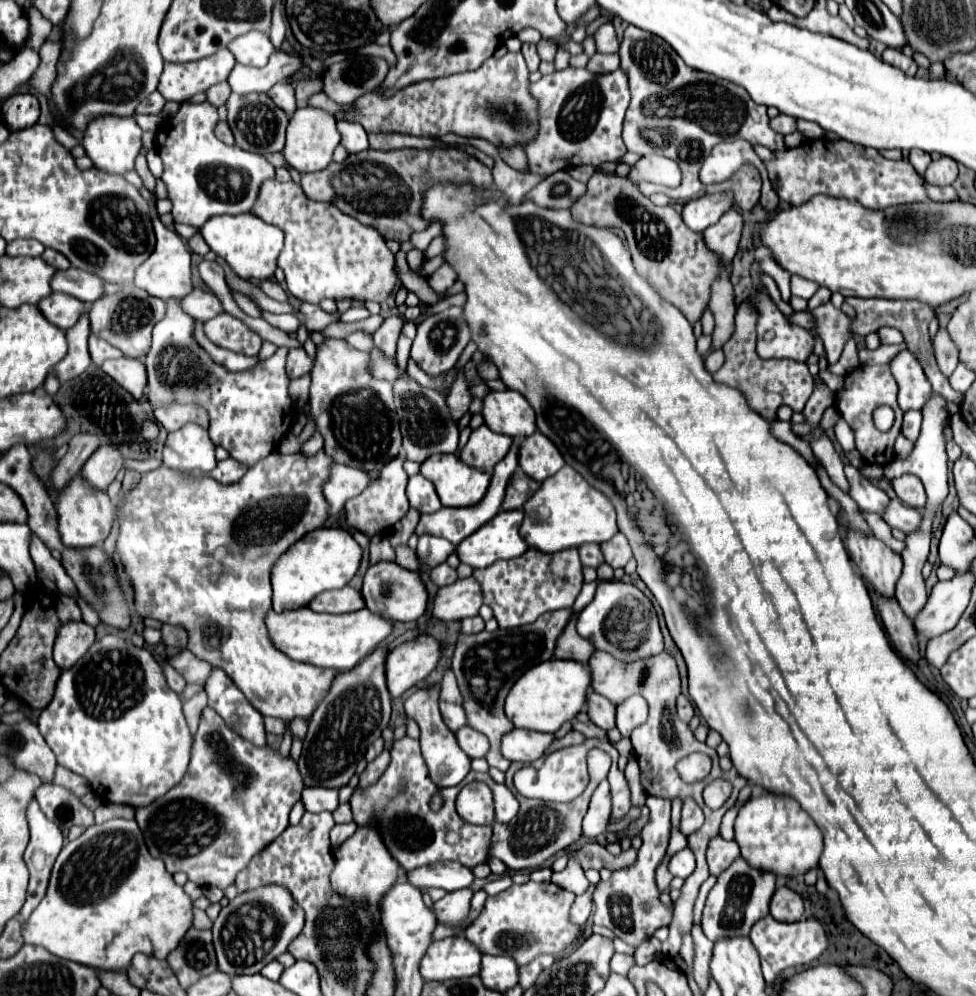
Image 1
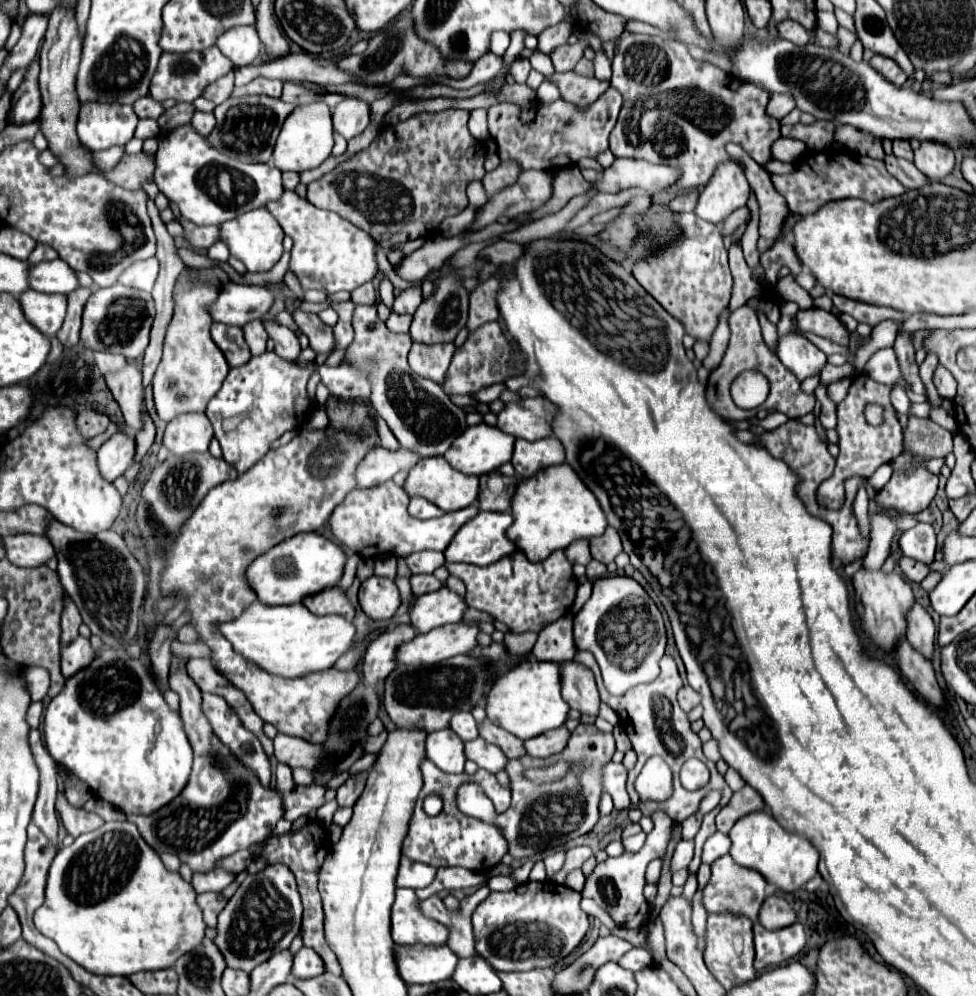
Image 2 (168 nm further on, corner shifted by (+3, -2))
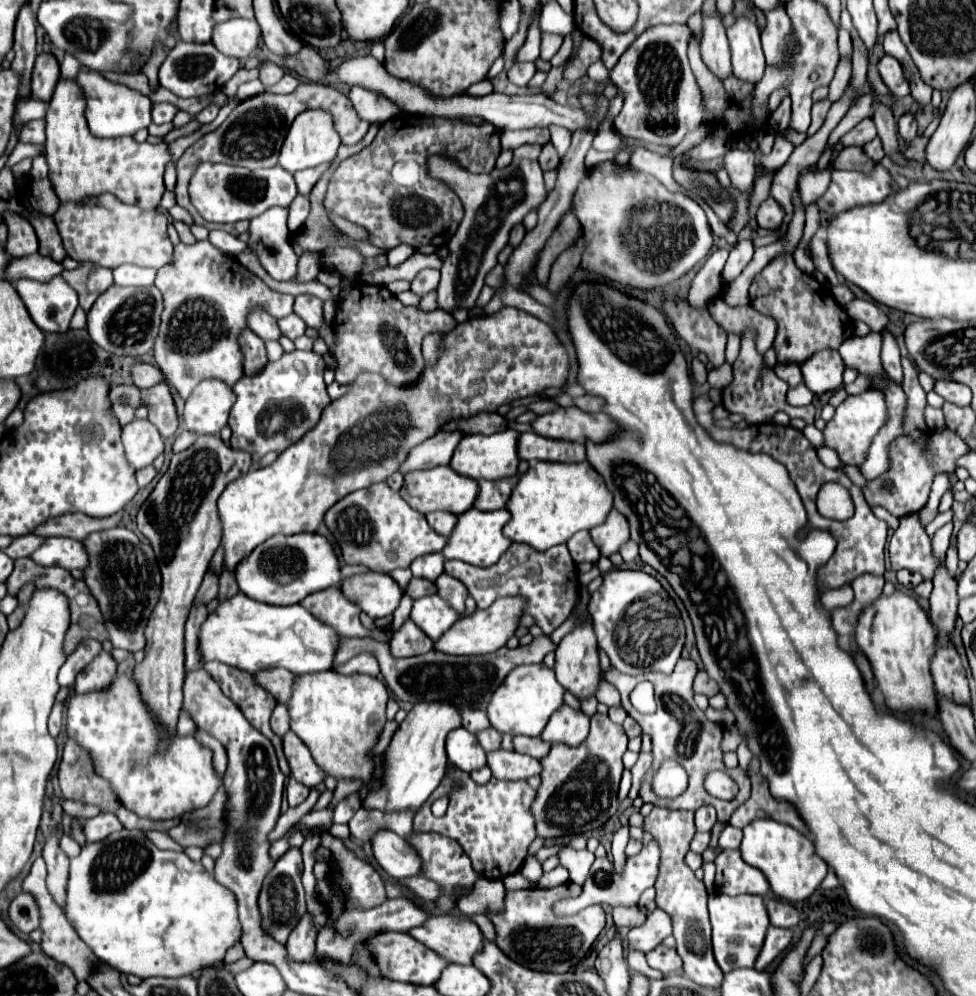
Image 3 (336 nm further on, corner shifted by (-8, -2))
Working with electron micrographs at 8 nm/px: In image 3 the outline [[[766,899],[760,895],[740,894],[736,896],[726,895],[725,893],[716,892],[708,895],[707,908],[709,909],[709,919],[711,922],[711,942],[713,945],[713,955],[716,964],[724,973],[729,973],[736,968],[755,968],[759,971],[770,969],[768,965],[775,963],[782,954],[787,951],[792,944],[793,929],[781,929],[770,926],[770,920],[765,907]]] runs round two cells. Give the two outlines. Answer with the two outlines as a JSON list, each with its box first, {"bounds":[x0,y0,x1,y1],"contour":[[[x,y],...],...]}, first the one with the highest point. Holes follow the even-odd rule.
[{"bounds":[707,892,770,973],"contour":[[[716,892],[708,895],[707,908],[711,922],[713,955],[716,964],[724,973],[729,973],[736,968],[754,968],[770,926],[765,902],[765,897],[748,893],[730,896]]]},{"bounds":[754,926,793,971],"contour":[[[769,926],[764,938],[764,944],[754,963],[754,968],[759,971],[770,969],[768,965],[774,961],[775,963],[782,954],[787,951],[792,944],[793,929],[781,929],[774,926]]]}]

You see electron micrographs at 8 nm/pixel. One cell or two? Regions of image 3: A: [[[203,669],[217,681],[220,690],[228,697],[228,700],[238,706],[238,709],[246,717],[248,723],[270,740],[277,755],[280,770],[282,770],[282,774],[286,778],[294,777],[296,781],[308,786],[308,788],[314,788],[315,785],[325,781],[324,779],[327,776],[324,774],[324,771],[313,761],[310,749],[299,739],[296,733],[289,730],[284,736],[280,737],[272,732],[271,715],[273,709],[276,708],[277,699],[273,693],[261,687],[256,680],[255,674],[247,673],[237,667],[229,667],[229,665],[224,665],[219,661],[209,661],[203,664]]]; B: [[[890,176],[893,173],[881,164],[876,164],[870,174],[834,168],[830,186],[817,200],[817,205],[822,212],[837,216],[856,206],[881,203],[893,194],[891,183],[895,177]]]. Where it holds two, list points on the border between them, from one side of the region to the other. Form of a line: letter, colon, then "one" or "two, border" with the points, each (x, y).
A: two, border (281, 737), (282, 752), (288, 763), (291, 776)
B: one

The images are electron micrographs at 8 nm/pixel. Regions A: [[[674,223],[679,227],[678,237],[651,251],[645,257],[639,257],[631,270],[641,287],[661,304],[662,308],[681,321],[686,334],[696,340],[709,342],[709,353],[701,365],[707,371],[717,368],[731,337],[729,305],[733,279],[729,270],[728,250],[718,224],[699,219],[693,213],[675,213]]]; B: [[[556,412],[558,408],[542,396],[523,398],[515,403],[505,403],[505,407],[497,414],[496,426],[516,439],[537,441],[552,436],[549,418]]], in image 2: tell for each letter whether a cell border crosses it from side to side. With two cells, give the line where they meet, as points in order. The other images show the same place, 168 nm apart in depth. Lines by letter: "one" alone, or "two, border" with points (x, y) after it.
A: two, border (726, 308), (717, 315), (716, 326), (709, 338), (709, 342)
B: one

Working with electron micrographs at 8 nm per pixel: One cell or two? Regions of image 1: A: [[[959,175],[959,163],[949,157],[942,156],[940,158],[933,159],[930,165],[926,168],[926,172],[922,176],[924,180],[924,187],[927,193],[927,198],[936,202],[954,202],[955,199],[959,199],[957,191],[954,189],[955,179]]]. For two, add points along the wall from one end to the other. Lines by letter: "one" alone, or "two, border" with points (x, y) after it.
A: two, border (924, 180), (938, 186), (951, 185)

